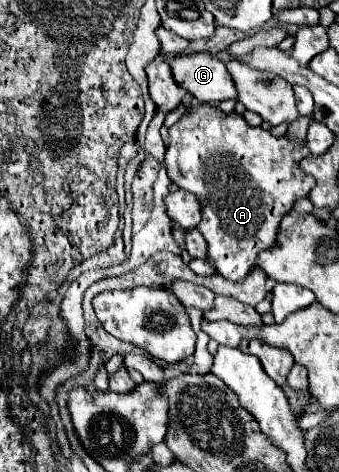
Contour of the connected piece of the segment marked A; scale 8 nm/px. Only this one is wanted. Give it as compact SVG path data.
M193 105L181 119L169 129L169 147L165 153L165 169L169 179L189 191L201 201L203 219L197 225L209 245L209 259L215 261L217 273L225 279L241 281L257 265L257 255L275 243L277 227L281 217L291 211L293 203L315 187L315 179L301 171L299 163L307 157L307 145L287 139L285 135L275 137L263 127L251 127L243 115L223 113L211 105Z

